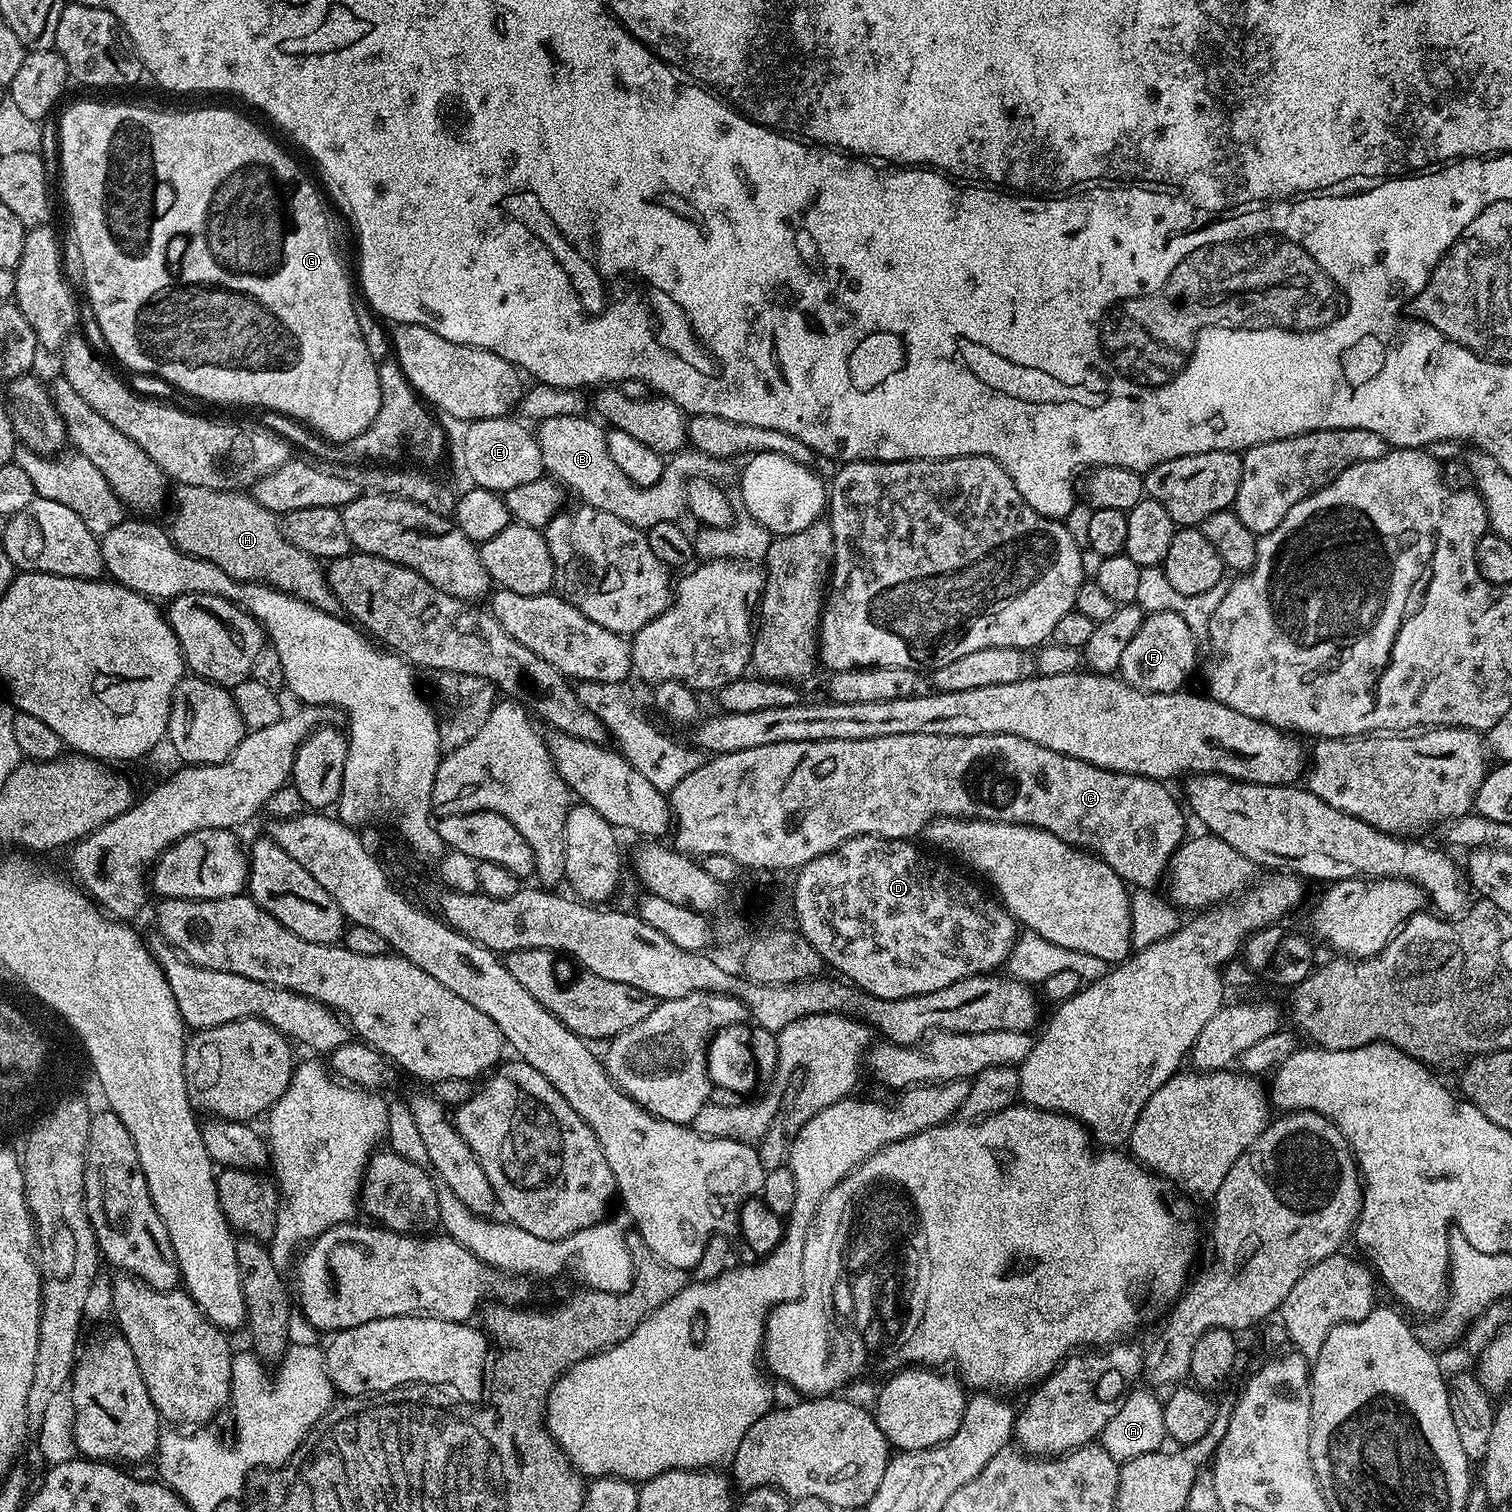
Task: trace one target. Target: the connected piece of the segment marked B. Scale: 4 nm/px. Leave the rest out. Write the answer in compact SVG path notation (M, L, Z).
M559 416L539 421L534 435L542 450L542 462L545 473L559 482L569 493L577 492L583 503L599 512L614 514L630 526L646 530L658 526L658 522L679 521L686 512L686 485L689 480L703 478L715 482L724 482L732 472L732 464L726 460L715 460L695 450L676 453L665 463L662 478L649 488L639 488L610 458L606 450L606 432L595 419L583 416Z

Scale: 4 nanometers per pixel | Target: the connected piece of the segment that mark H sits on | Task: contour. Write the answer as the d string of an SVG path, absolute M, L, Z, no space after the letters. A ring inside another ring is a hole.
M179 485L176 492L176 517L170 535L183 552L214 562L236 580L269 584L291 596L302 598L318 610L341 615L338 598L330 590L321 561L315 556L290 546L280 529L280 520L243 491L219 492L202 486Z

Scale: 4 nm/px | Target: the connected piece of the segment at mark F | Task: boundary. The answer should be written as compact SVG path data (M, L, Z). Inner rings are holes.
M1153 612L1145 615L1142 626L1122 653L1119 679L1143 692L1179 692L1185 687L1188 675L1196 664L1198 641L1190 634L1190 626L1178 614Z

